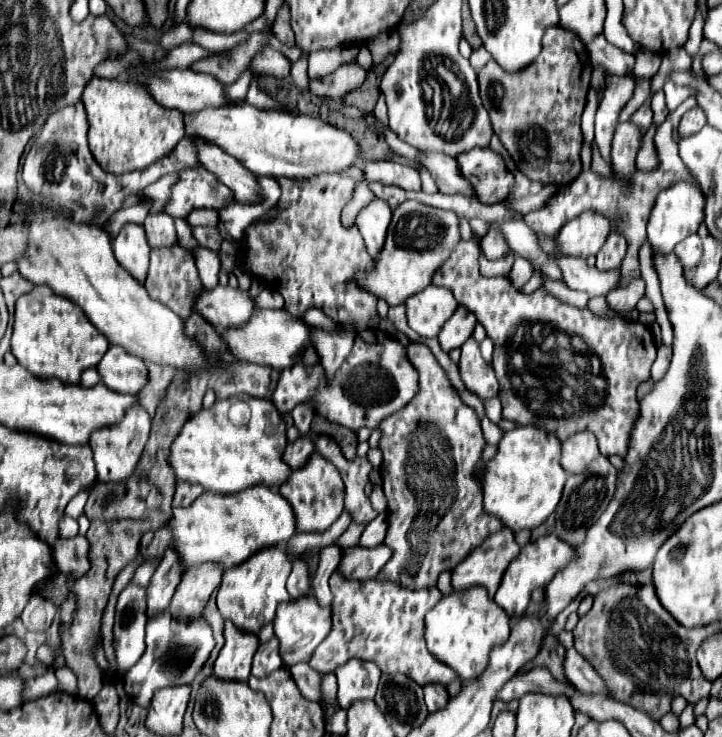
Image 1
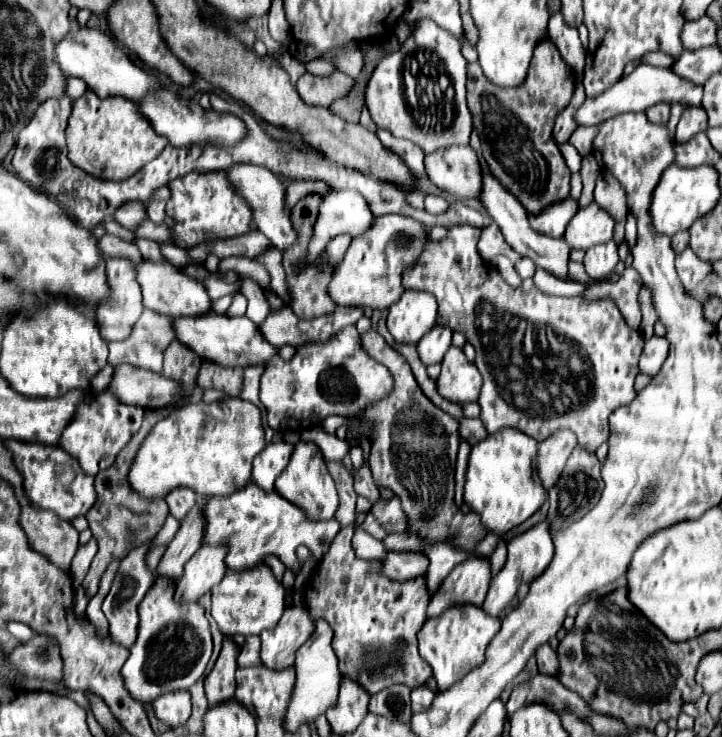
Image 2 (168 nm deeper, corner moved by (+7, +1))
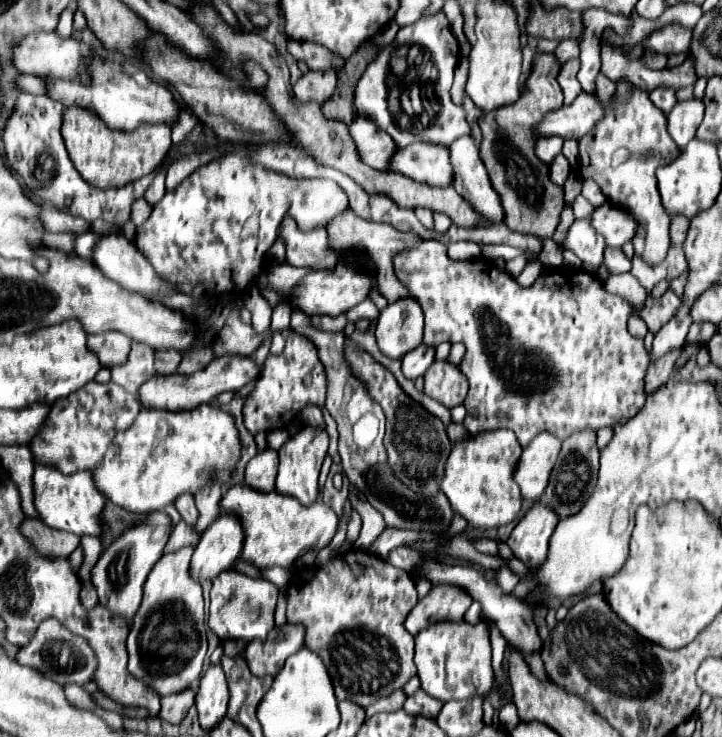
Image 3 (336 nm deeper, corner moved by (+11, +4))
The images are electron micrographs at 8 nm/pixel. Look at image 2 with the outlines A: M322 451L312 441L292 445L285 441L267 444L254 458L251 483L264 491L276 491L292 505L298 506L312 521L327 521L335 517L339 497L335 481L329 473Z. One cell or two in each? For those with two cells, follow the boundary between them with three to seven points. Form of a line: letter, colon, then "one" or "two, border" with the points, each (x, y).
A: two, border (294, 445), (289, 460), (274, 480), (275, 490)

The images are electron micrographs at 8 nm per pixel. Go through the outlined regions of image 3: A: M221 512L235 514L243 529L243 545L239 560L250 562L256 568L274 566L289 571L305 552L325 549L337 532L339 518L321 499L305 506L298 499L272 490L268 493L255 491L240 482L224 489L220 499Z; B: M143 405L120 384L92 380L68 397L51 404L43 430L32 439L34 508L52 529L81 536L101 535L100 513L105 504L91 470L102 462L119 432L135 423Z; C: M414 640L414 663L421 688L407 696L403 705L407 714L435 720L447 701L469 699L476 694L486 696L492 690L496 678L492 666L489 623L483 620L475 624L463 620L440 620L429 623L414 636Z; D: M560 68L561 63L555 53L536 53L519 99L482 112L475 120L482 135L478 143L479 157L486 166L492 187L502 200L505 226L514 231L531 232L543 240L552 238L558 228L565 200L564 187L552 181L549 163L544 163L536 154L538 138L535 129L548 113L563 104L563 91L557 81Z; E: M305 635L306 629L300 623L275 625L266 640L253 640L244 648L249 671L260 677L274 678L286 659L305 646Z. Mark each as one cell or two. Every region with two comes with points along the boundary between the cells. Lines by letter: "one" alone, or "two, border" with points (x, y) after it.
A: one
B: two, border (33, 460), (51, 463), (64, 474), (83, 469), (90, 470)
C: two, border (421, 688), (432, 696), (443, 703)
D: one
E: one

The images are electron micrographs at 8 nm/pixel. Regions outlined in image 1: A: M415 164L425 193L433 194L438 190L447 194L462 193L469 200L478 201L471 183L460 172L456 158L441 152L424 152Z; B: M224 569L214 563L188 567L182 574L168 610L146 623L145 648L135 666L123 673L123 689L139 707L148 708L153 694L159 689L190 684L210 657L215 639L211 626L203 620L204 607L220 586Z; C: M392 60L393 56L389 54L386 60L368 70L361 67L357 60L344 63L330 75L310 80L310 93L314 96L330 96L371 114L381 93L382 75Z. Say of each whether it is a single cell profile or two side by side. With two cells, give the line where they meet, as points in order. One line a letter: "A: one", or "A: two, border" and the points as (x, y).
A: two, border (419, 162), (430, 173), (437, 190)
B: two, border (168, 609), (177, 619), (201, 617)
C: two, border (368, 70), (360, 85), (350, 91), (343, 100)

